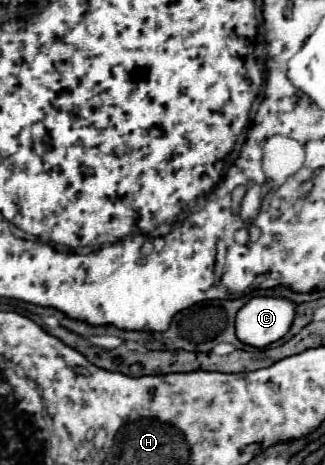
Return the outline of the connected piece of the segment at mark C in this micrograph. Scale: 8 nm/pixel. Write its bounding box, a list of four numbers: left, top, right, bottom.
[235,297,295,347]

